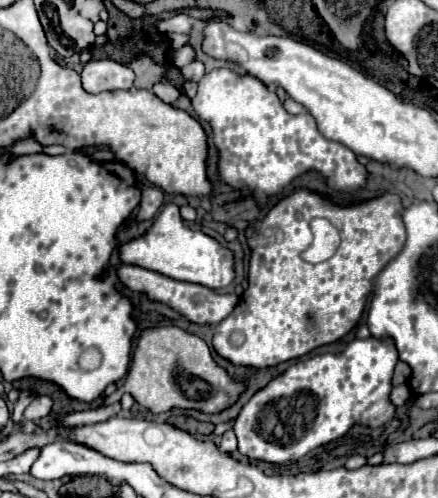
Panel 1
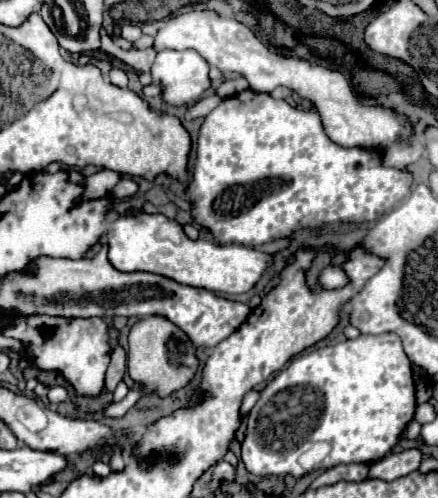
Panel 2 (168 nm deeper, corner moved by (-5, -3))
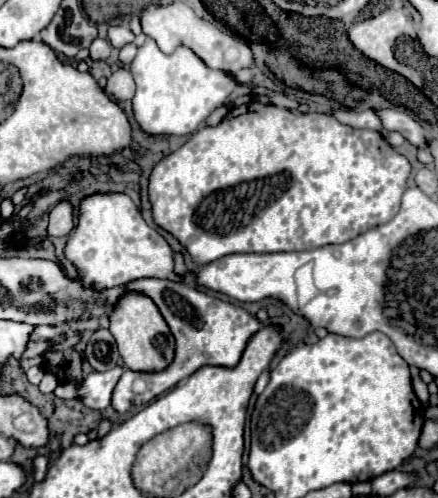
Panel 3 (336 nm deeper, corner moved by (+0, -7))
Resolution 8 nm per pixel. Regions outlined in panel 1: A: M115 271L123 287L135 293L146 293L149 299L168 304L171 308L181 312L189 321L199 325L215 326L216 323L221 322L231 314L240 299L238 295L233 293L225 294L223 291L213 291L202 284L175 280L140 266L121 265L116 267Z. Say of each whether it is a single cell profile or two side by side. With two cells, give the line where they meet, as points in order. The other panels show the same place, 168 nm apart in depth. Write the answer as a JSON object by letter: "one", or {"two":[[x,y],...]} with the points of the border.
{"A":"one"}

